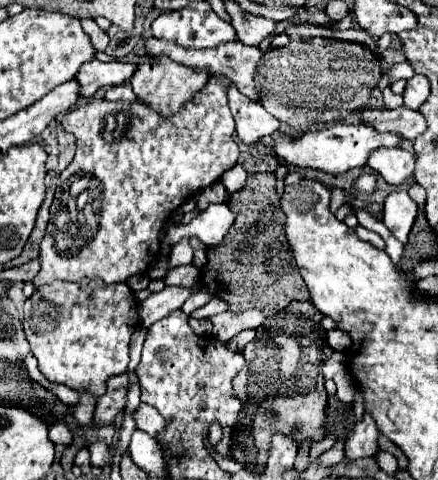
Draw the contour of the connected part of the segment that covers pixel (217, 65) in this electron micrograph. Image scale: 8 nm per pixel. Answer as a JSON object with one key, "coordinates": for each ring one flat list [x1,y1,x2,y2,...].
{"coordinates":[[149,38,145,42,145,54,147,56,167,56,179,64,185,64,189,68,197,68,197,70,203,70,207,72,209,76,215,76,215,74,221,74,225,78,229,78,241,94,257,100,259,92,255,90,255,84,253,84,253,76,255,76,255,66,257,66,257,60,261,58,261,50,257,46,247,46,243,42,237,42,237,44,223,44,221,48,203,48,203,50,187,50,187,48,177,48,177,44,169,44,169,40,157,40,157,38]]}

